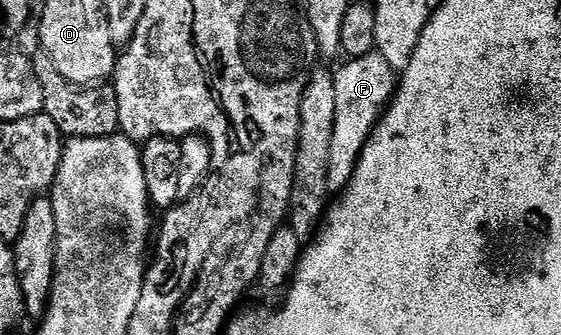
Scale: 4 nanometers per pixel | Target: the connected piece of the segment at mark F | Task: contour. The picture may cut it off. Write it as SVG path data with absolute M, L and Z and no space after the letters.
M379 53L368 54L362 58L350 58L346 66L337 74L337 118L332 134L332 156L328 170L328 188L330 193L339 194L350 182L358 156L365 147L373 127L392 101L396 91L397 78L387 60Z

